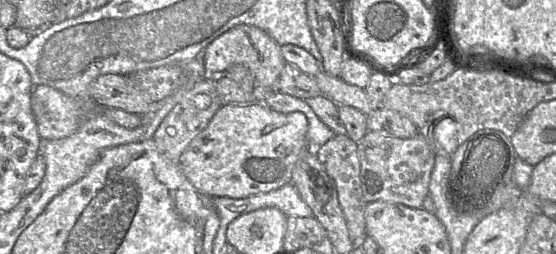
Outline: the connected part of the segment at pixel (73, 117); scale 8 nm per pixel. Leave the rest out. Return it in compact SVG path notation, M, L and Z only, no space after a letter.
M47 85L33 87L31 109L42 139L68 137L77 131L83 120L80 102Z

